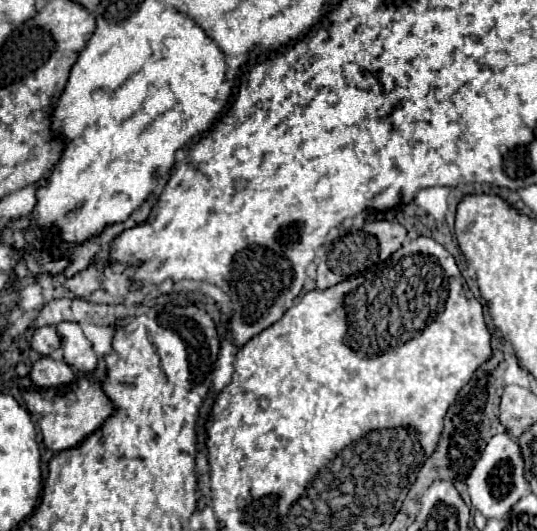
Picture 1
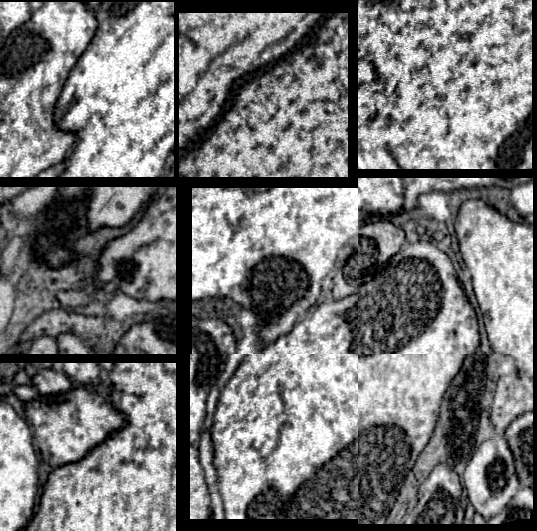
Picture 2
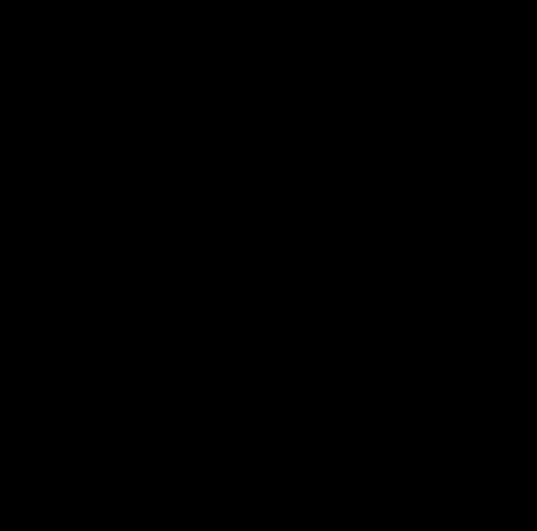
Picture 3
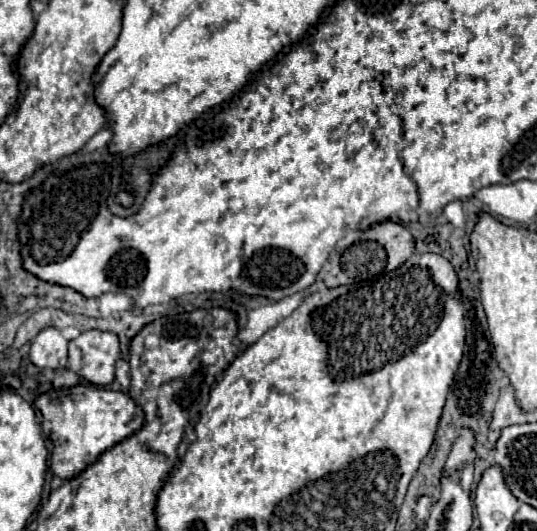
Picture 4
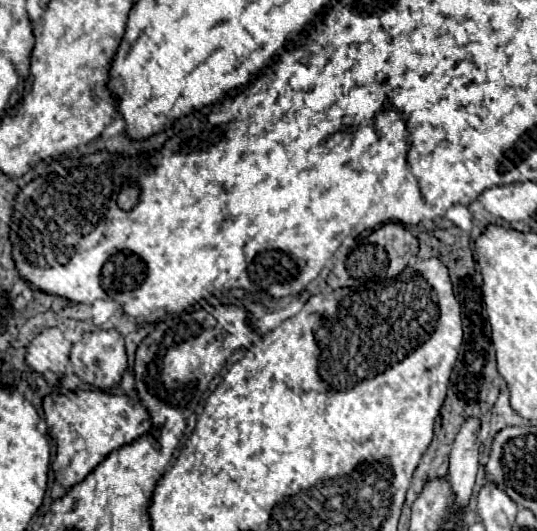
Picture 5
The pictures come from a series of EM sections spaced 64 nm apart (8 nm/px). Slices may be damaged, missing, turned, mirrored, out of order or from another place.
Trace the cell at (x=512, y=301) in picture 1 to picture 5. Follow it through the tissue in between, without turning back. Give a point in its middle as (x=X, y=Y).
(x=525, y=286)

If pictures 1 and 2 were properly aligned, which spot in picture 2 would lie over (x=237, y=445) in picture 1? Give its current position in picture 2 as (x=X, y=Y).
(x=248, y=432)

